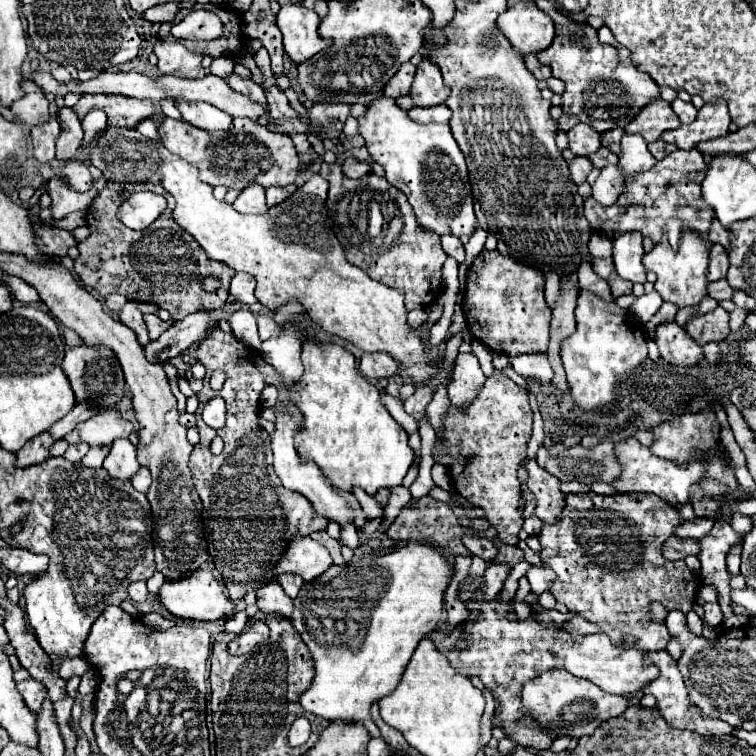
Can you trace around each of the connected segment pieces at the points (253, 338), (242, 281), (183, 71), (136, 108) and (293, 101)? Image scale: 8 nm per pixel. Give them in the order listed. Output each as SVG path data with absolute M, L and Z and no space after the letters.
M238 310L230 316L230 326L234 336L248 348L260 348L262 340L258 336L258 326L256 326L256 316L250 310Z
M238 272L232 282L230 282L230 294L238 300L238 302L244 302L244 304L254 304L256 302L256 296L254 296L254 286L256 286L256 280L252 274L246 274L246 272Z
M156 42L154 54L158 56L158 68L162 74L180 78L204 78L208 70L202 68L202 54L190 52L180 42Z
M84 94L80 102L74 106L76 114L84 118L84 114L92 108L100 108L108 116L108 124L136 128L142 120L156 116L156 104L150 100L138 100L128 96L114 94Z
M292 87L288 88L287 90L285 90L285 94L288 98L288 100L290 100L290 107L297 113L300 115L300 118L303 122L309 122L309 119L307 118L307 109L305 108L305 106L303 104L300 103L298 96L296 94L296 92L293 90Z

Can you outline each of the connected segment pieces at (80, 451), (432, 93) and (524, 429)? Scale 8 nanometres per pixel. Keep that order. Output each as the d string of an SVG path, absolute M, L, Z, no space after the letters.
M72 444L72 446L66 450L64 458L70 460L70 462L78 462L86 452L88 452L88 446L86 446L86 444Z
M426 46L420 50L420 54L424 56L424 60L418 64L418 72L416 72L416 78L414 78L414 84L410 90L410 98L418 106L444 104L450 90L444 84L442 74L436 68L436 64L432 64L428 60L428 48Z
M500 370L486 378L476 398L466 406L448 406L442 420L442 436L436 438L432 456L446 466L454 490L470 504L482 508L496 528L498 538L506 544L518 542L522 520L522 492L516 478L518 464L526 458L526 446L532 436L532 410L528 406L528 390L520 388Z

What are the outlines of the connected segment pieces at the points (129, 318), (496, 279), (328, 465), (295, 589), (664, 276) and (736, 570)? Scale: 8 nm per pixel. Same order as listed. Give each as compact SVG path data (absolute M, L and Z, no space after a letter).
M126 302L124 308L118 312L118 318L120 318L120 322L124 322L128 328L132 328L136 332L138 342L142 346L146 346L150 342L148 332L146 332L146 324L144 324L144 318L142 318L142 312L138 310L136 302Z
M482 250L470 264L462 310L464 310L470 334L496 354L520 356L520 354L536 354L536 352L544 354L548 350L552 312L544 302L544 276L534 268L514 262L512 258L504 258L502 254L498 254L498 250L494 252Z
M304 342L304 374L298 386L298 410L302 410L302 434L298 434L298 454L312 460L338 490L362 488L374 496L380 488L402 484L414 462L408 434L380 402L380 392L356 368L354 356L336 344Z
M282 574L282 576L278 576L278 582L280 582L280 586L284 588L284 592L290 596L290 598L296 598L296 594L300 592L300 588L302 588L302 578L298 578L298 576L290 576L290 574Z
M682 234L678 252L666 246L666 242L660 242L660 244L654 244L652 252L644 256L646 270L652 270L658 276L654 288L660 292L660 296L666 302L672 302L678 308L684 308L684 306L698 306L702 298L708 296L708 288L706 288L708 286L708 280L706 280L708 250L710 250L710 242L702 242L698 234Z
M734 546L728 554L728 574L740 574L740 546Z

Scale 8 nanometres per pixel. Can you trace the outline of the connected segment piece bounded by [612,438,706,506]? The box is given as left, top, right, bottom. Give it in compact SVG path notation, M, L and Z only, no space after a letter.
M628 438L626 442L616 444L616 450L618 450L618 458L622 458L624 472L622 472L622 478L618 478L618 482L612 482L612 486L616 486L616 490L622 494L634 494L634 492L656 494L658 498L662 498L670 506L690 504L692 502L690 488L694 484L700 484L702 474L706 472L702 458L694 458L686 466L682 466L674 460L654 456L652 450L648 446L642 446L636 438Z

